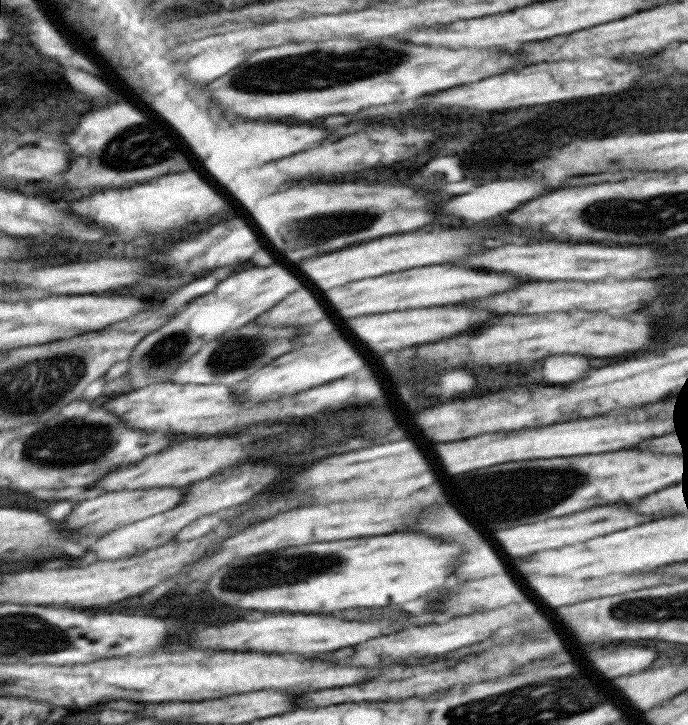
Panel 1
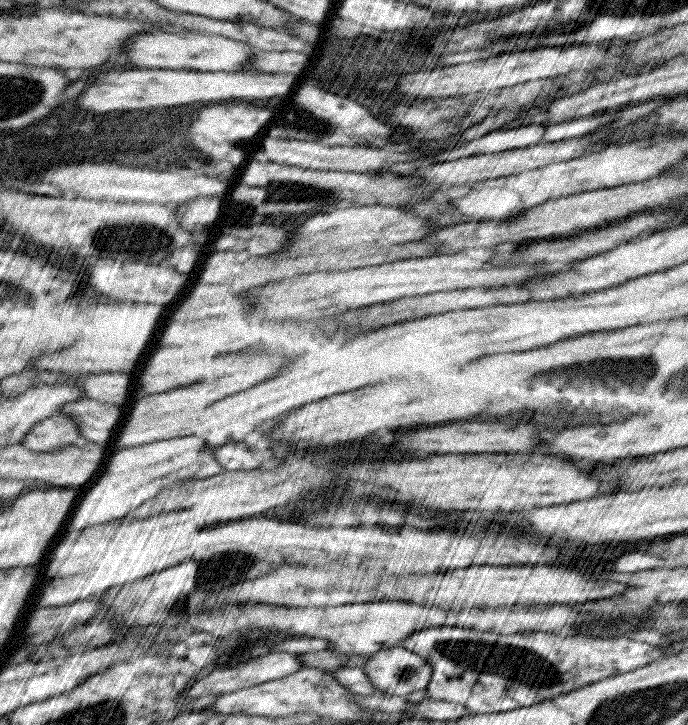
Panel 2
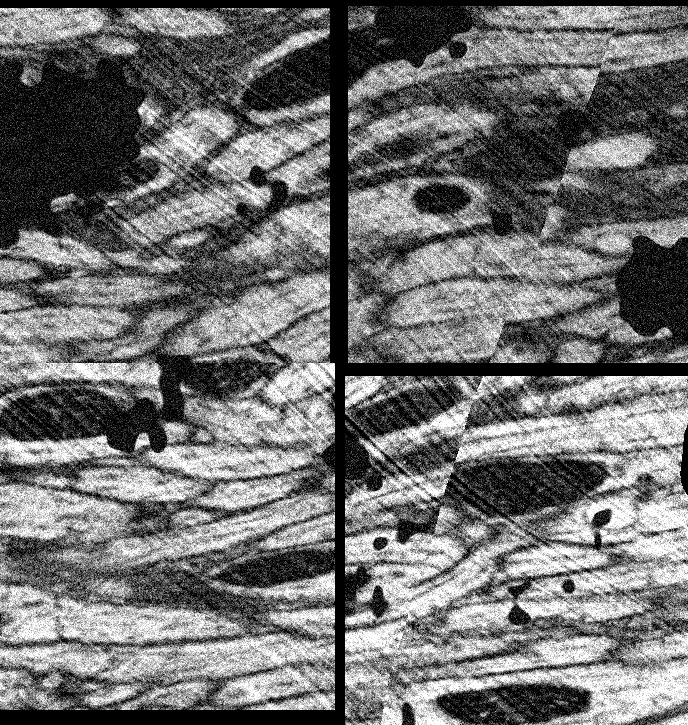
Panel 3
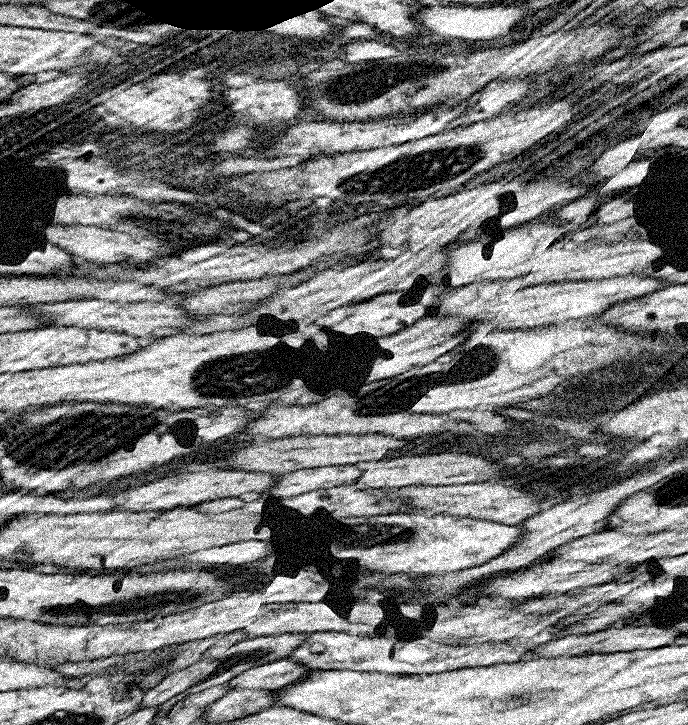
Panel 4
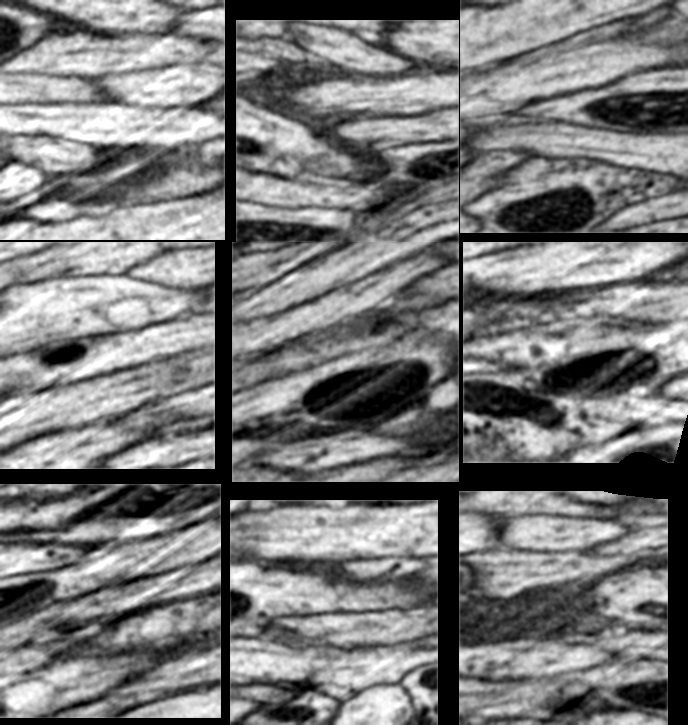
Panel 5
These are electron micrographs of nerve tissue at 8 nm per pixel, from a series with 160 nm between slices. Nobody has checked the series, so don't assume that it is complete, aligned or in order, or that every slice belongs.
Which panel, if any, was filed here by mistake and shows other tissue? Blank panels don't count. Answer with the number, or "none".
none

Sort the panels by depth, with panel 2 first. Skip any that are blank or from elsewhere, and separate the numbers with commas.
2, 5, 4, 3, 1

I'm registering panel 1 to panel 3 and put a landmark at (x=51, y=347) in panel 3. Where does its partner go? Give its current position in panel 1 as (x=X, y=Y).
(x=89, y=341)

